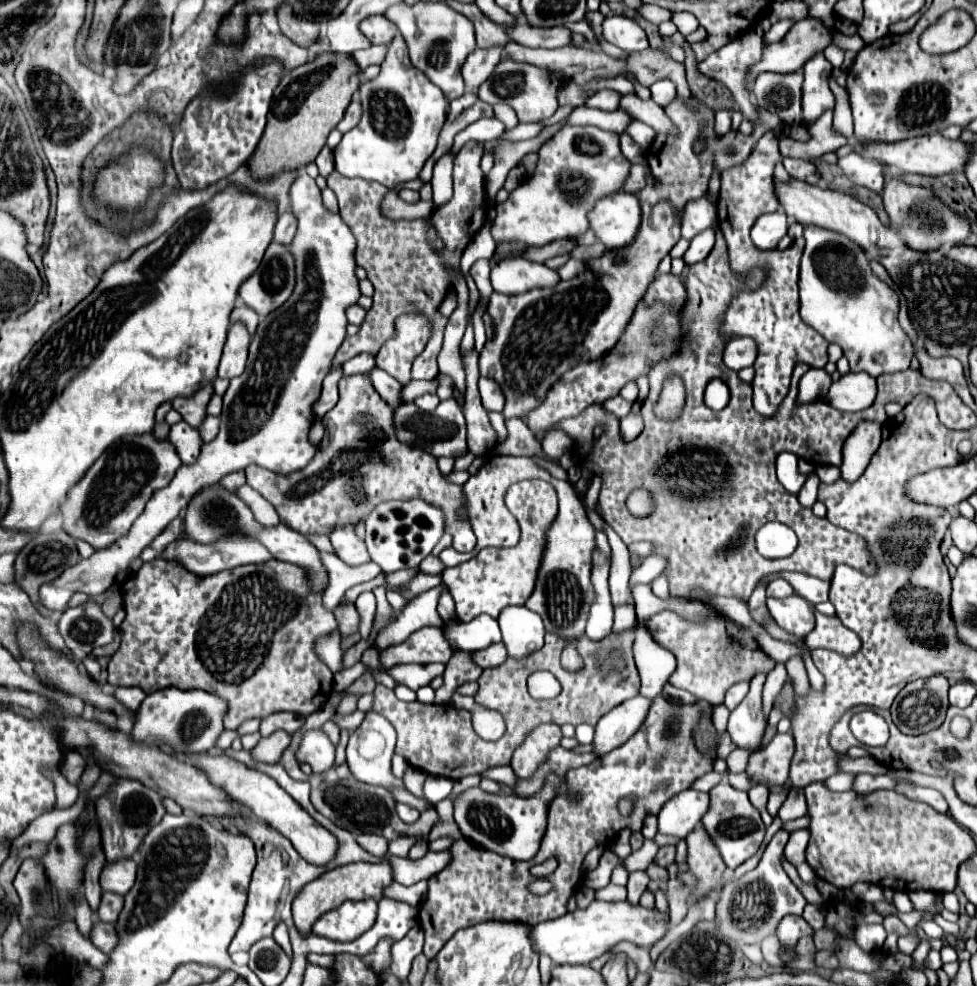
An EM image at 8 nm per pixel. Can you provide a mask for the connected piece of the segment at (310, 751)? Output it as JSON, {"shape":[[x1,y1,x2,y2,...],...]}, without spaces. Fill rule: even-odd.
{"shape":[[311,730,303,736,297,758,301,762,309,762,315,774,327,772,335,766,335,744,331,744,321,730]]}

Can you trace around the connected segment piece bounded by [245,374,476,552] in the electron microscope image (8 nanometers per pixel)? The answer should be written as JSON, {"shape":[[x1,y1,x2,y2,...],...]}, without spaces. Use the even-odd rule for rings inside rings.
{"shape":[[369,374,343,376,339,380,339,402,321,418,325,436,309,464,287,476,259,466,247,466,247,484,275,506,285,526,301,534,325,536,339,528,339,524,353,524,353,516,357,516,355,508,365,500,379,498,379,502,385,502,421,498,443,510,445,532,453,537,452,547,459,552,470,552,476,545,476,537,469,522,455,516,463,506,461,486,449,484,443,478,435,456,395,440,391,416,393,410,375,392],[361,454,367,456,361,458]]}

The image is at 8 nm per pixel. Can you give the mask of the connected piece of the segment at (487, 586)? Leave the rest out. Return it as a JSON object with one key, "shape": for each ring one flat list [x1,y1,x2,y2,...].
{"shape":[[523,480,509,488,505,494,505,504,521,526,519,544,513,548,483,548,469,562,443,570,443,582,449,586,455,600,459,622,471,622,479,614,497,618,503,608,525,604,535,588,535,576,539,572,539,564,543,562,547,528,551,528,557,516,555,488,543,480]]}

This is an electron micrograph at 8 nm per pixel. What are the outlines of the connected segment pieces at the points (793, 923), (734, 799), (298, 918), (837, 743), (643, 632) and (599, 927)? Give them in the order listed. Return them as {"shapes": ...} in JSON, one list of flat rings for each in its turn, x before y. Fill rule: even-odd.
{"shapes":[[[787,916,781,920,777,928,777,938,781,942,783,952,787,952,787,948,795,948,803,936,813,936,813,928,805,922,805,918]],[[723,782,723,784,717,784,709,792,709,796,711,796,711,806,709,806,709,812,703,816,703,826,713,838,713,842,717,844,725,864,729,868,737,868,759,850,765,836,765,824,761,822,757,808,753,808,753,804,749,802,747,792,737,790]],[[357,862,357,864,347,864,341,868,335,868,331,872,323,872,323,876,315,878,311,884,305,884,303,892,299,892,299,896,295,896,293,924,295,924,295,928,299,928,299,932,303,932,303,936,309,936,311,926,315,924,315,920,319,916,323,916,323,912,337,908,345,900,365,900,365,898,377,898,379,900,383,888,389,886,391,880,393,880,391,868,385,862,377,862,377,864]],[[847,714,847,716,841,718,839,724,833,728,833,732,831,732,831,740,829,740,833,750,847,752,851,746,857,746,857,744,859,744,859,742,855,740,855,736,851,734,851,730,849,730,849,720,851,720,851,716,853,716,853,714]],[[637,622,635,626,633,656,637,670,641,674,641,696,649,700,659,696,663,684,675,670,675,656,651,640,643,622]],[[593,900,585,910,567,912,561,918,535,924,531,938,539,954,549,954,553,964,589,964,591,960,613,950,619,942,631,942,641,948,651,948,669,930,669,914,657,908,643,908,641,904,601,902]]]}

